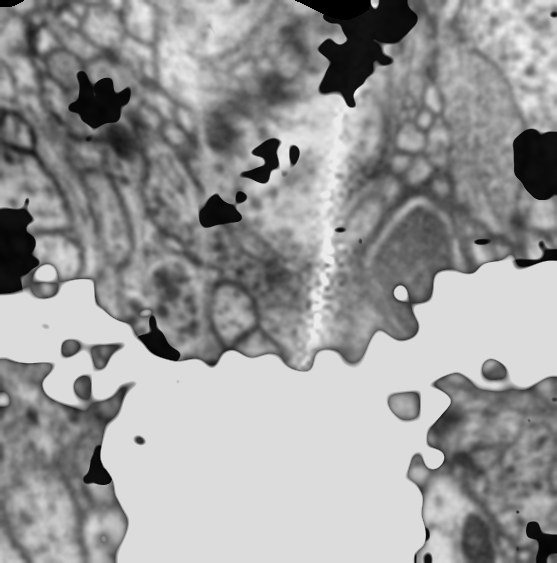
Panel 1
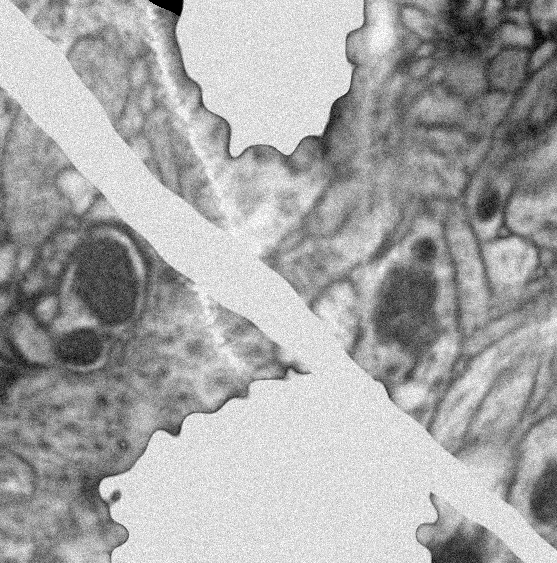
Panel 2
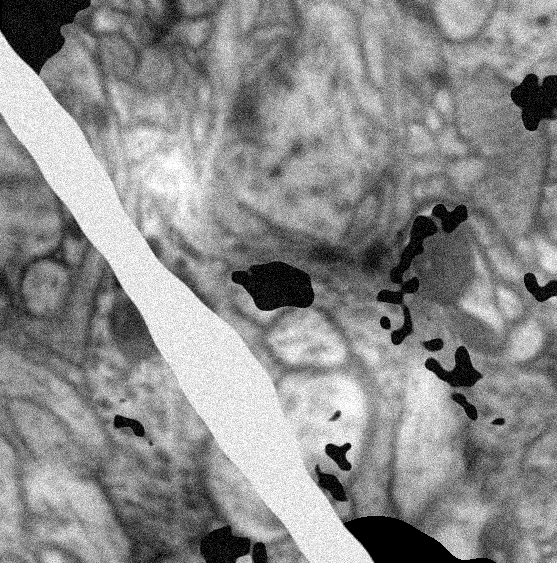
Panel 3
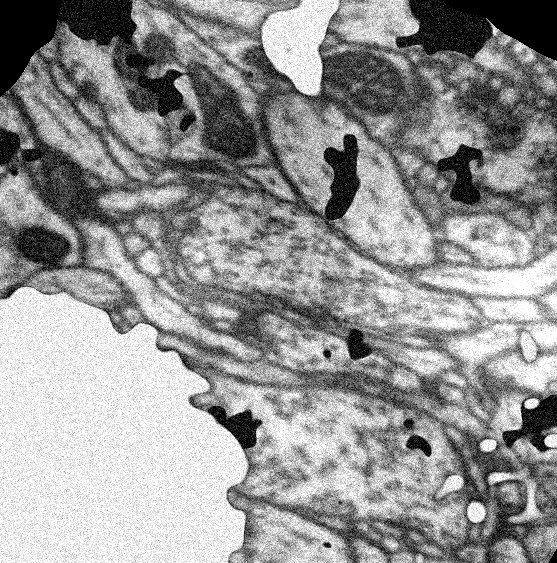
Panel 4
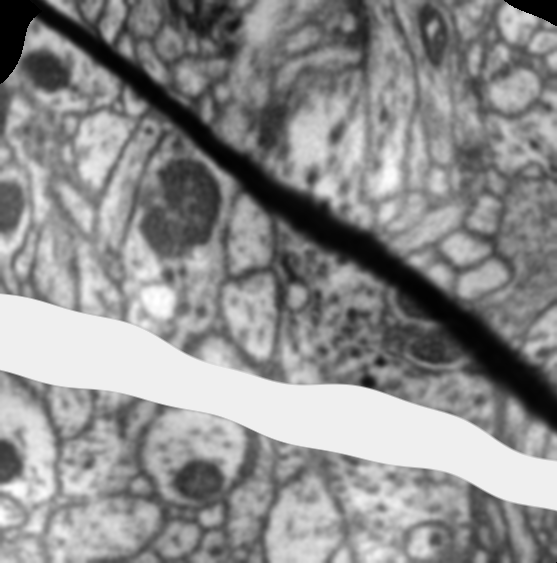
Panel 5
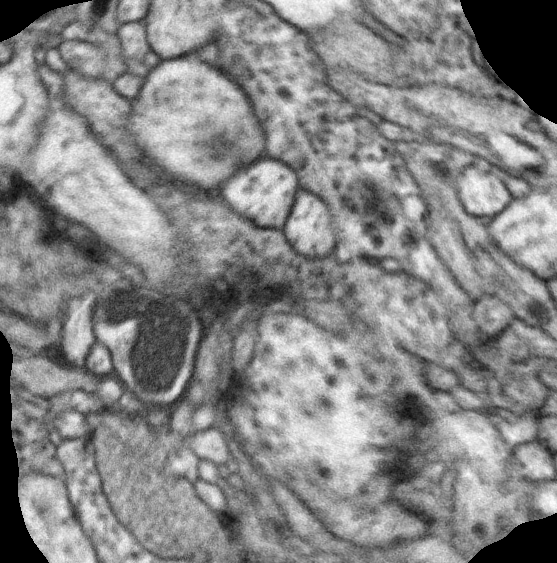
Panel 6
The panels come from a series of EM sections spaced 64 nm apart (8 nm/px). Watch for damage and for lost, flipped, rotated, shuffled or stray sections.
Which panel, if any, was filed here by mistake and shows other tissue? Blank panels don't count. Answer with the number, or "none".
4

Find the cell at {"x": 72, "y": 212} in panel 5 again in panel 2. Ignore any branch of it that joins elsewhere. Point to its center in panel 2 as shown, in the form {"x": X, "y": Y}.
{"x": 496, "y": 329}

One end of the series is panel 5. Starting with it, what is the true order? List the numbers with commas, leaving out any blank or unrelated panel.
5, 2, 3, 6, 1

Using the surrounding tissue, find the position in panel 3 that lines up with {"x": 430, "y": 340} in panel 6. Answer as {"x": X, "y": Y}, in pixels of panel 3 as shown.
{"x": 180, "y": 159}

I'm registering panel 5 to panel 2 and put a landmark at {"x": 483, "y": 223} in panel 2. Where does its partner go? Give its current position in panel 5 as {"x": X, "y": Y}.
{"x": 135, "y": 105}

